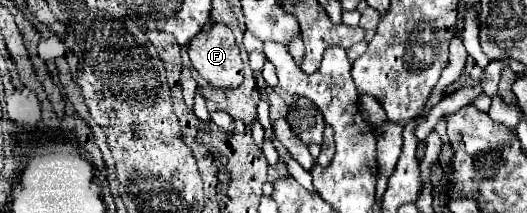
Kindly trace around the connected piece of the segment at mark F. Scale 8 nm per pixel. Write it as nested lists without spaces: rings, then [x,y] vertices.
[[[210,25],[210,29],[198,33],[190,45],[188,45],[188,55],[192,61],[192,67],[198,71],[198,75],[210,83],[216,89],[236,89],[242,85],[242,59],[240,59],[240,51],[238,45],[234,41],[234,33],[226,27],[226,25]]]

